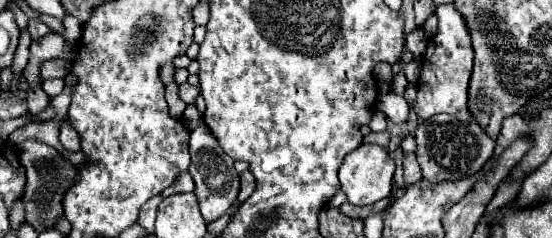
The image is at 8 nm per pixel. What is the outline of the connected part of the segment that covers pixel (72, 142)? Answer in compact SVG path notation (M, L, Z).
M65 119L63 125L59 127L59 141L61 141L61 145L69 152L77 152L81 149L81 145L79 145L79 135L77 135L77 131L69 125L69 119Z

